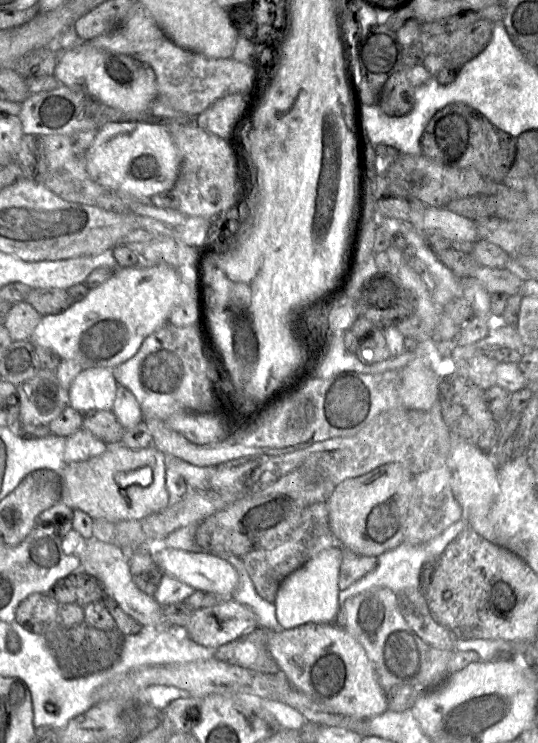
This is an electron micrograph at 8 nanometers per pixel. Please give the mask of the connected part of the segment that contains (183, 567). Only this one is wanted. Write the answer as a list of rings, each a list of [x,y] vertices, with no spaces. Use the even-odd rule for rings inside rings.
[[[156,545],[151,554],[165,575],[172,576],[194,590],[213,593],[221,599],[232,599],[231,595],[238,584],[236,569],[225,559],[208,552],[192,552],[166,546]]]

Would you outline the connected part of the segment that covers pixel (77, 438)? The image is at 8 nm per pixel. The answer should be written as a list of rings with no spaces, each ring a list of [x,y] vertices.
[[[81,428],[66,438],[64,461],[66,464],[100,456],[108,448],[102,440]]]

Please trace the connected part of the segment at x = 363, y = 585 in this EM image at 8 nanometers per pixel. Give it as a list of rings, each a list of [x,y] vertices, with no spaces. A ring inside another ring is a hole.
[[[461,519],[453,525],[449,526],[440,535],[426,544],[402,544],[395,549],[380,554],[379,556],[377,556],[377,566],[373,571],[356,581],[348,588],[339,591],[339,605],[344,605],[345,601],[348,598],[374,587],[387,587],[396,594],[406,590],[421,590],[420,571],[422,565],[426,562],[438,562],[447,545],[452,542],[457,537],[457,535],[468,525],[468,519]]]

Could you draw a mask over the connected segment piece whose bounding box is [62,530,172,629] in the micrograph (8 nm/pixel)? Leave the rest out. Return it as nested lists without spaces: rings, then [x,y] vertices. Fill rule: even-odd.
[[[75,530],[62,537],[62,547],[67,554],[76,555],[81,563],[81,569],[102,583],[110,583],[111,590],[116,591],[112,597],[119,606],[137,622],[143,629],[172,629],[164,619],[162,606],[153,597],[141,592],[132,580],[129,565],[129,553],[118,545],[102,542],[95,537],[84,538]]]

